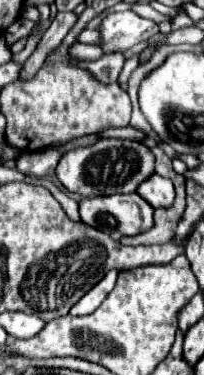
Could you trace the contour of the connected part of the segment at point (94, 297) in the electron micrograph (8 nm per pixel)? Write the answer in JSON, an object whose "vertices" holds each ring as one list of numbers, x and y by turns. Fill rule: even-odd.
{"vertices":[[107,272,107,276,105,276,95,288,91,288,91,292,87,292,87,294,83,296,83,300,79,300,79,302,71,308,71,314,73,314,73,316,87,316,87,314,95,312,95,310,101,306,101,302,109,296,109,292,113,290,115,280,117,280,117,272]]}

